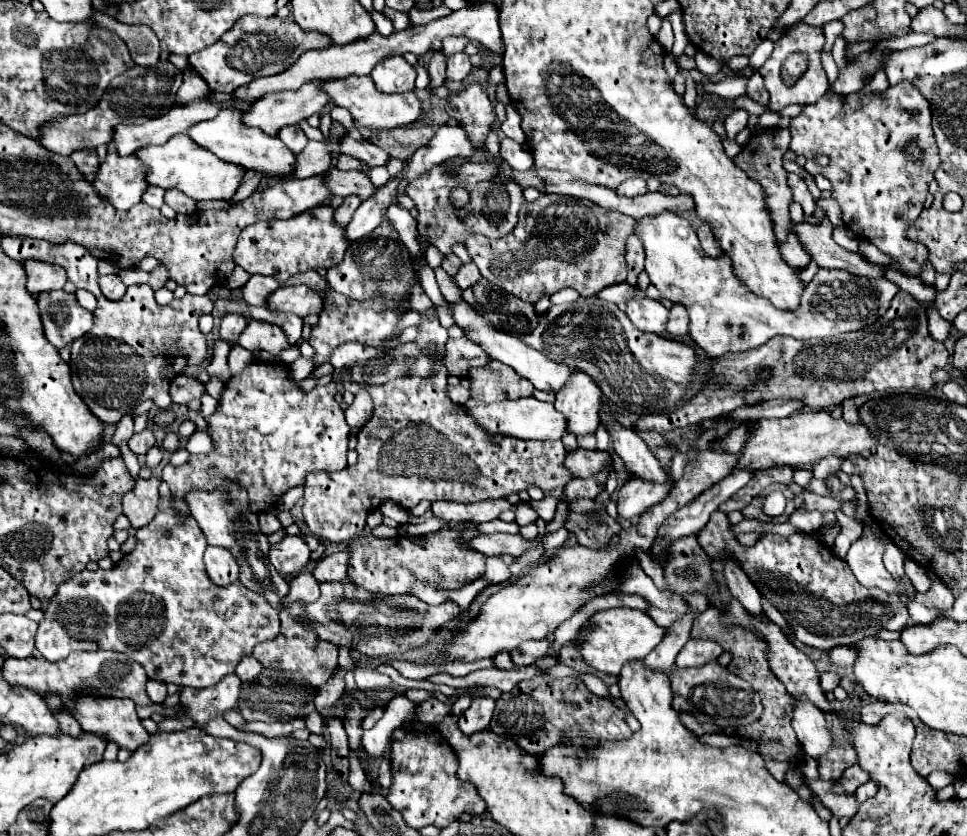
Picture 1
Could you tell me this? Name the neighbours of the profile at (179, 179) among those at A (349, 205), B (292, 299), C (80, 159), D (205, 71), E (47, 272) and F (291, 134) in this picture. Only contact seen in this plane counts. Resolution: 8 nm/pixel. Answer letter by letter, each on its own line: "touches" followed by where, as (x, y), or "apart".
A: apart
B: apart
C: apart
D: apart
E: apart
F: apart

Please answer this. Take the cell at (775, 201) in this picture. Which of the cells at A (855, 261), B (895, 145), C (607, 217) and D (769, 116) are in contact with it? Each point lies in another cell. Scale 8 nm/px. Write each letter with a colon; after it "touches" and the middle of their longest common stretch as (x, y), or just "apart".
A: touches (801, 241)
B: touches (791, 137)
C: apart
D: touches (766, 128)

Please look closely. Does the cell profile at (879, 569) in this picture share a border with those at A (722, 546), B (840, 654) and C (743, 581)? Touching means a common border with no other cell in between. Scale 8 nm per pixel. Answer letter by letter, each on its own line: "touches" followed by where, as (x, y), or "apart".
A: touches (898, 596)
B: apart
C: apart

